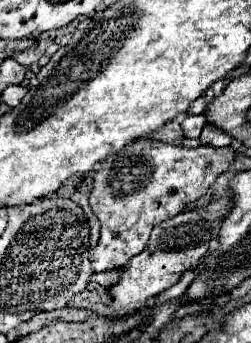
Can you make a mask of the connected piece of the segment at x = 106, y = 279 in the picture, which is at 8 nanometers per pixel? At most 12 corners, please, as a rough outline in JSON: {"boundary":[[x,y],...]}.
{"boundary":[[120,269],[94,273],[90,283],[98,283],[110,289],[116,279],[120,279]]}

